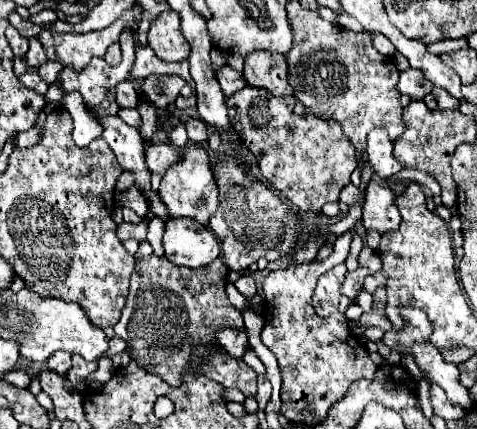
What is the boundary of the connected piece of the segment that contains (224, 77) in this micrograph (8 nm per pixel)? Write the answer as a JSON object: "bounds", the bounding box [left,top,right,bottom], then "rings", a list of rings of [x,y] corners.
{"bounds":[216,64,248,96],"rings":[[[224,64],[222,68],[218,68],[216,80],[218,80],[224,96],[234,94],[234,92],[238,92],[240,88],[244,88],[244,86],[248,84],[248,82],[244,80],[244,76],[242,76],[238,70],[234,70],[232,66],[228,66],[228,64]]]}

